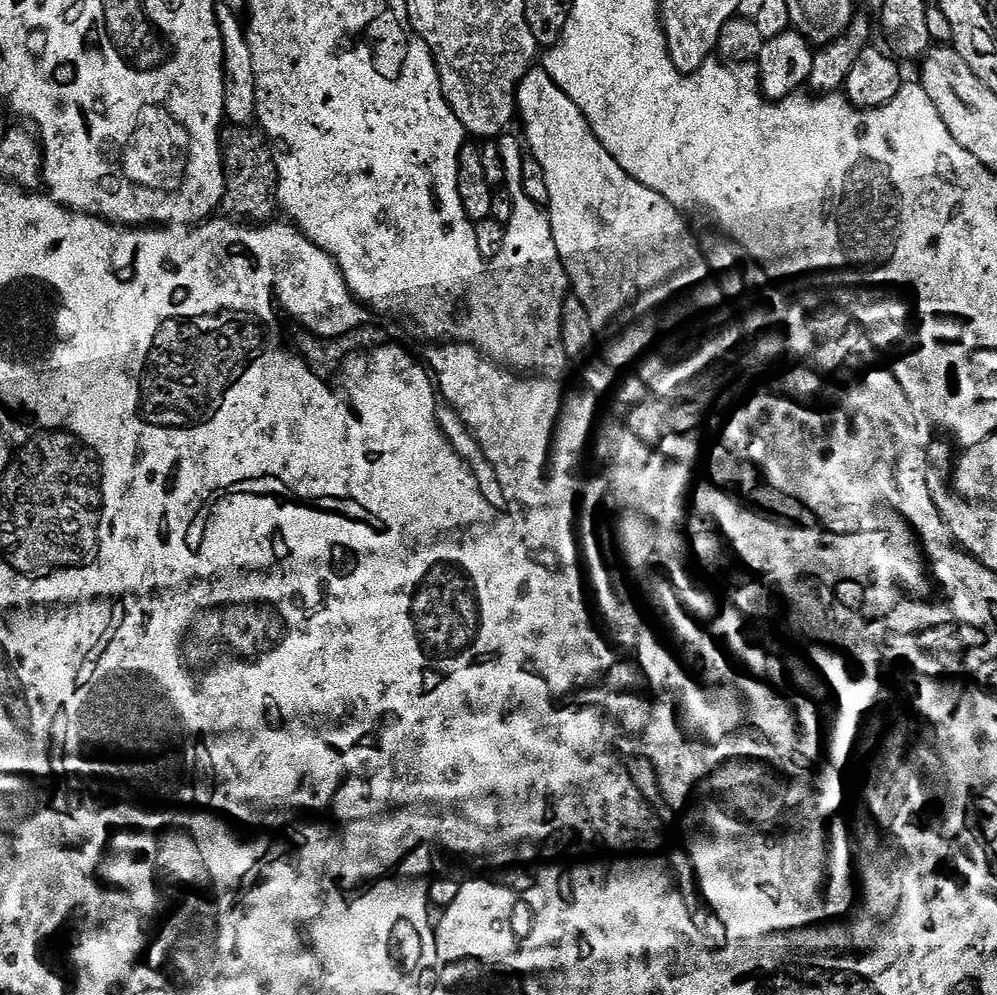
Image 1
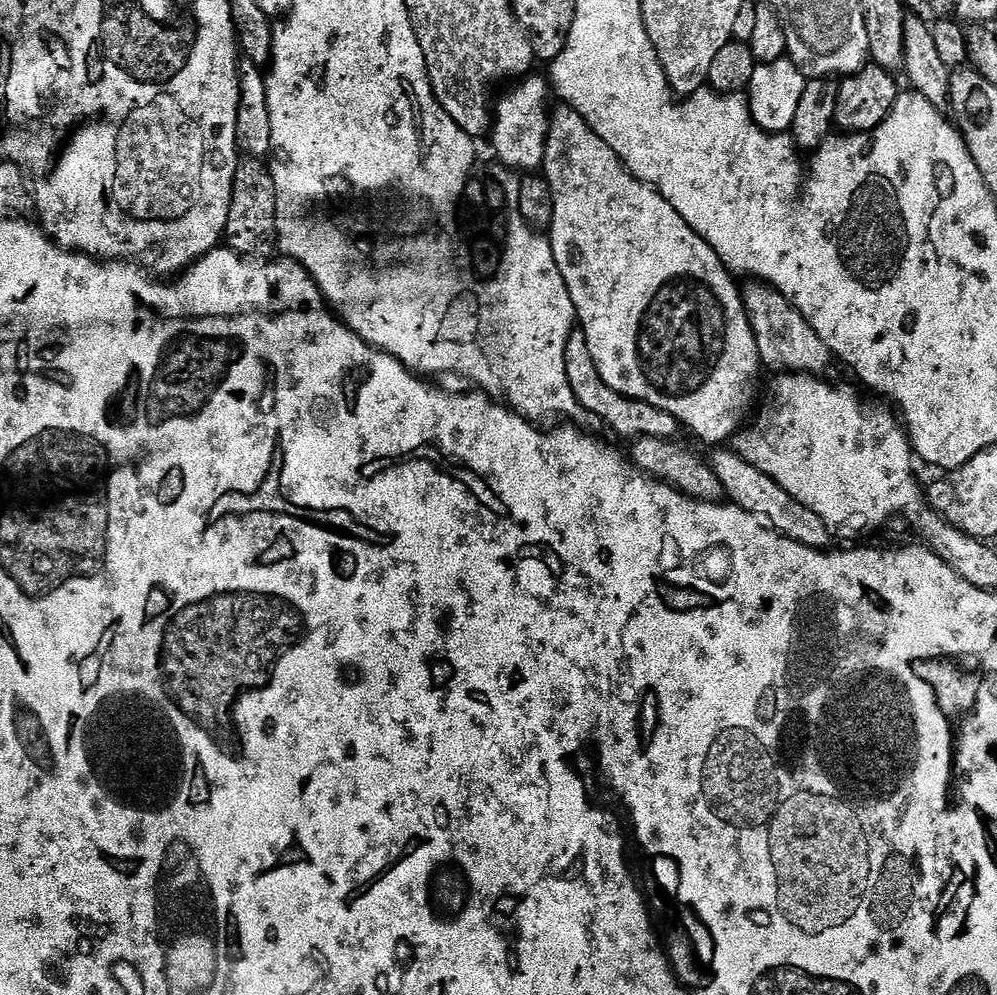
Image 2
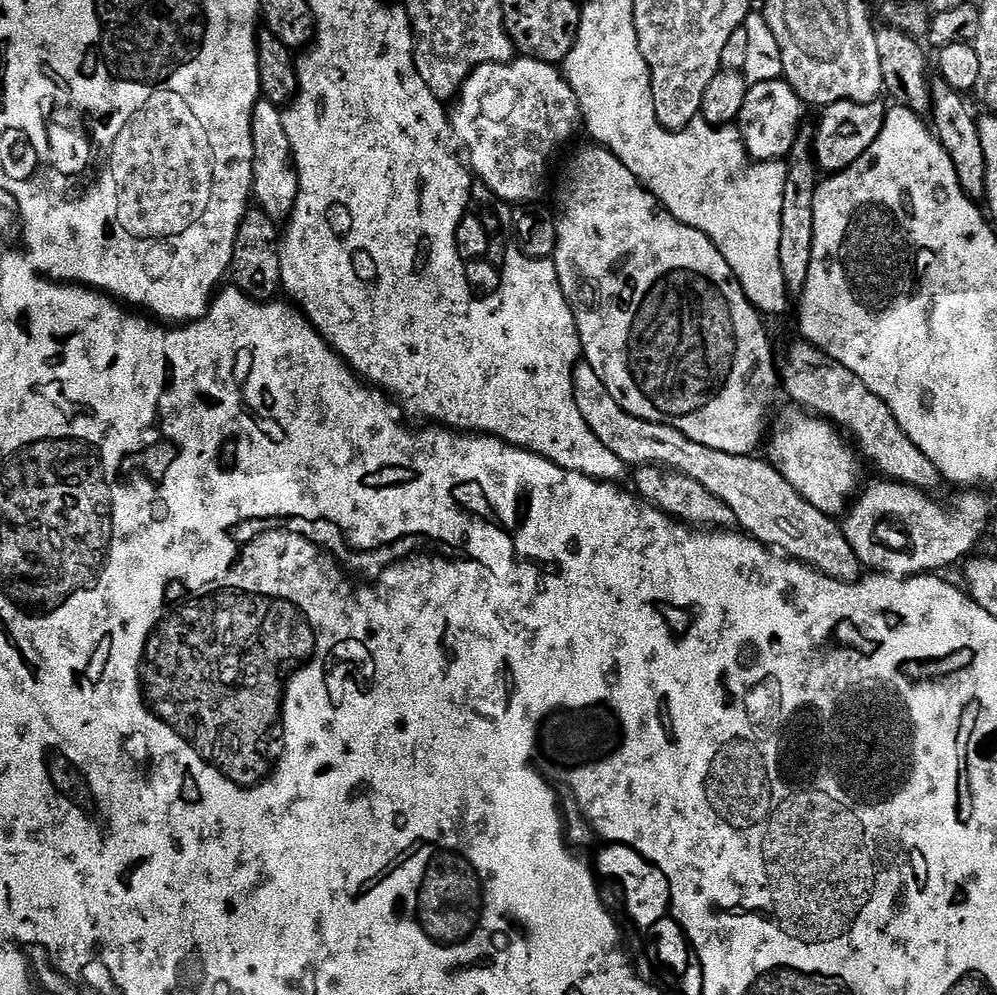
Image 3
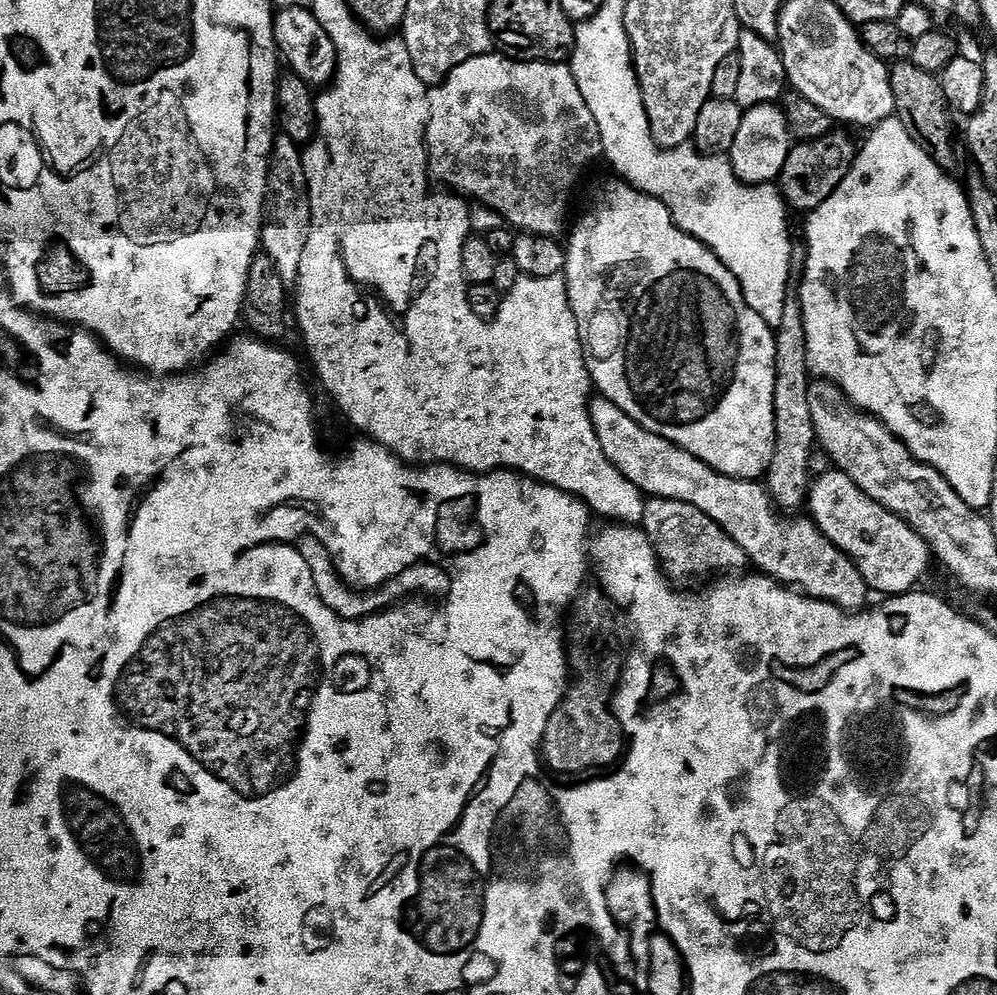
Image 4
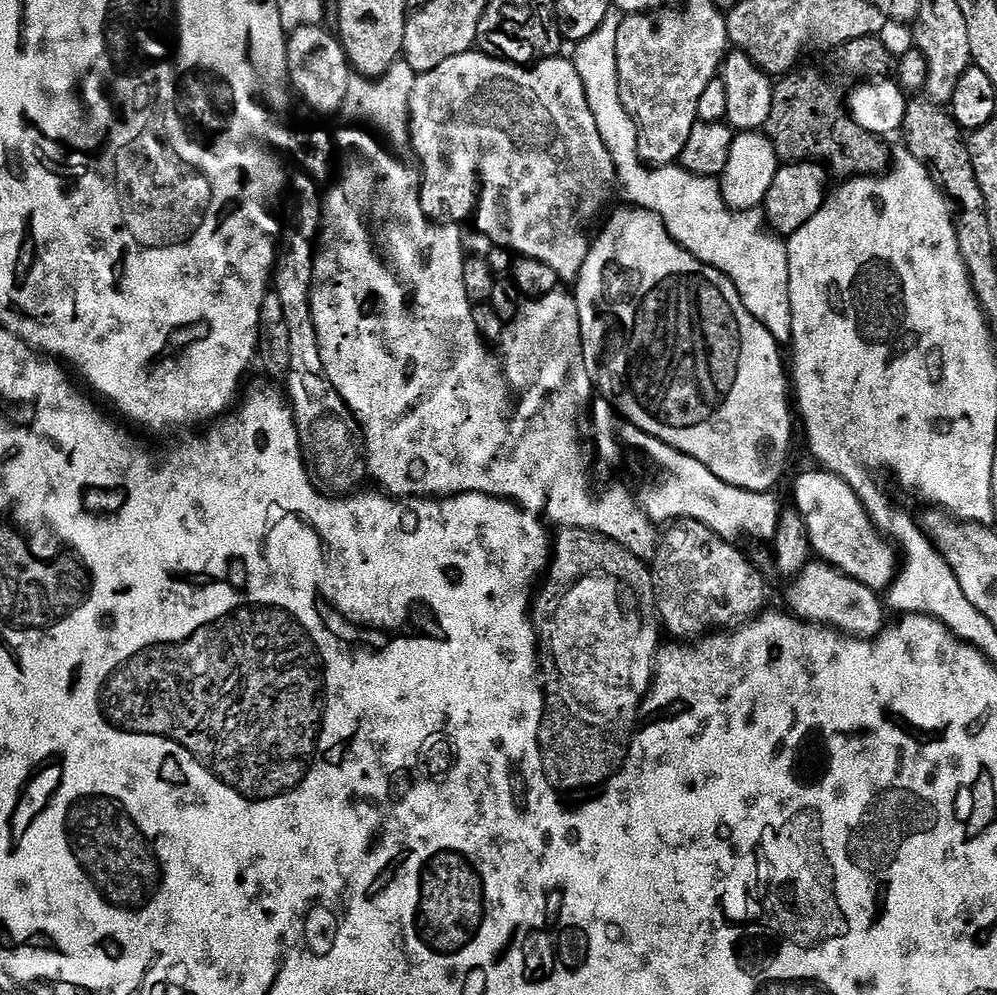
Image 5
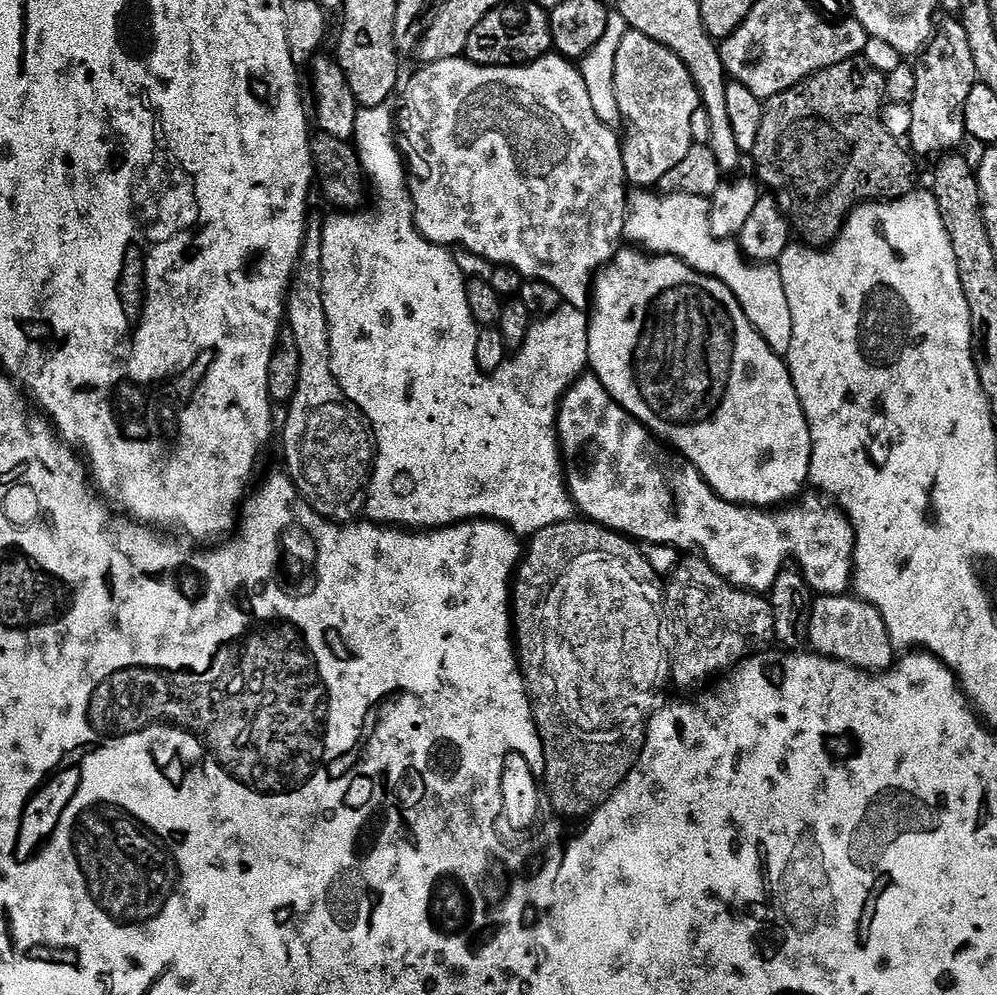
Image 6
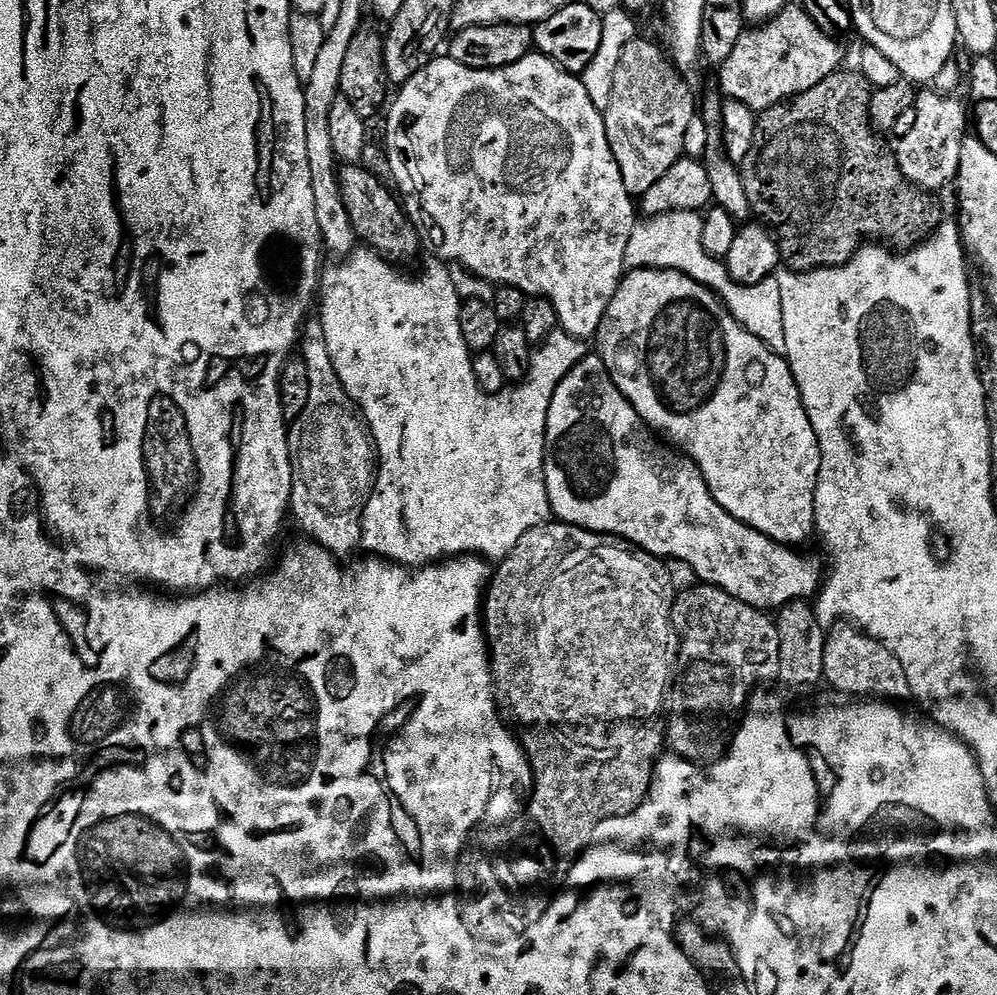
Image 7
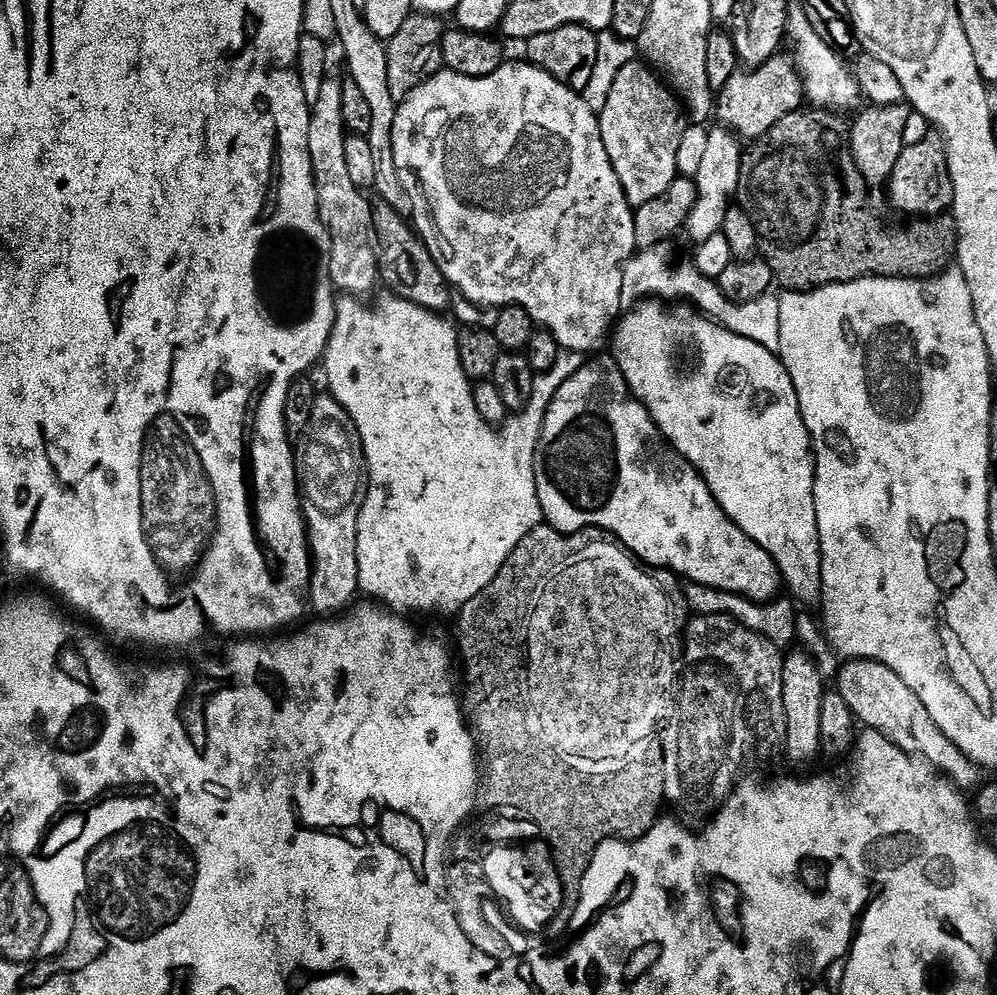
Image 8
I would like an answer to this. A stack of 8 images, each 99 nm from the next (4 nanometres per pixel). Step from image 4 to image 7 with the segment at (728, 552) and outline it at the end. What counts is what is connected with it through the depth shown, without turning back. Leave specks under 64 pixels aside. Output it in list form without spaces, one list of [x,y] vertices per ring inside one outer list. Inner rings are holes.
[[[701,583],[697,587],[679,593],[675,598],[677,600],[673,599],[671,601],[670,611],[672,613],[674,636],[678,641],[678,675],[675,677],[674,683],[670,688],[670,712],[672,708],[672,717],[668,720],[668,728],[666,727],[666,740],[670,748],[672,744],[671,751],[675,755],[683,756],[684,759],[692,761],[697,766],[708,766],[719,760],[727,752],[730,737],[733,735],[742,713],[749,707],[754,693],[759,689],[756,687],[759,684],[768,684],[771,680],[773,682],[777,679],[779,674],[779,632],[776,629],[775,619],[767,611],[755,608],[754,606],[746,606],[746,602],[738,602],[738,598],[734,598],[722,591],[722,589],[714,588],[710,584]]]

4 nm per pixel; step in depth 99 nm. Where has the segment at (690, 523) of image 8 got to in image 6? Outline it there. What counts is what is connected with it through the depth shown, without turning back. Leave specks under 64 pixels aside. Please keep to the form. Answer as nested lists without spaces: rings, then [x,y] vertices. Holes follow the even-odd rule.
[[[579,376],[568,387],[568,393],[560,401],[560,413],[556,415],[556,434],[560,442],[564,478],[573,505],[581,517],[594,524],[601,524],[609,532],[618,532],[625,538],[640,540],[636,542],[644,544],[666,544],[677,550],[697,548],[702,559],[724,580],[729,580],[736,588],[757,594],[771,593],[778,574],[792,560],[796,560],[792,562],[804,576],[804,581],[811,586],[813,593],[842,596],[852,588],[852,555],[856,549],[856,531],[845,512],[820,494],[801,495],[795,502],[779,510],[731,504],[723,500],[717,492],[712,491],[704,481],[704,476],[685,456],[665,446],[635,420],[604,389],[597,376]]]

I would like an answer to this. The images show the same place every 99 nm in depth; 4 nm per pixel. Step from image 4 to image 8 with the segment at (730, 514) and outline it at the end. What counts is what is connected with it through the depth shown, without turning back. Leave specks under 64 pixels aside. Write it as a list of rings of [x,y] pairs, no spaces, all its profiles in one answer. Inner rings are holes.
[[[848,660],[845,665],[834,688],[846,706],[850,706],[853,717],[864,723],[865,729],[882,733],[906,755],[923,760],[961,790],[975,789],[981,783],[980,765],[966,758],[966,754],[962,754],[962,750],[958,750],[958,746],[954,746],[954,742],[950,742],[950,738],[946,738],[946,734],[934,726],[934,718],[930,718],[926,706],[918,702],[918,694],[914,694],[914,690],[910,690],[910,686],[906,686],[906,682],[902,682],[894,670],[890,670],[890,666],[882,666],[882,662],[873,660]]]

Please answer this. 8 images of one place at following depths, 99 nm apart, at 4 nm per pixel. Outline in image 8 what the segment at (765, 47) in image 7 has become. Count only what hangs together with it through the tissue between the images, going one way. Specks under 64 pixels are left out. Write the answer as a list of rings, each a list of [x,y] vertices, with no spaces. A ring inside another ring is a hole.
[[[784,54],[772,56],[762,66],[751,70],[737,70],[726,86],[719,89],[714,112],[723,127],[731,128],[737,137],[755,142],[764,136],[788,112],[797,111],[805,103],[804,83],[798,69]]]

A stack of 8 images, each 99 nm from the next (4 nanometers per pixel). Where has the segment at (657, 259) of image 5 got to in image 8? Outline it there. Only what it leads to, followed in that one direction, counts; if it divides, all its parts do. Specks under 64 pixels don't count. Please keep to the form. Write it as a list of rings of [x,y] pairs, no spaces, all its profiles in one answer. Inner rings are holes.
[[[641,302],[629,307],[628,312],[620,320],[620,325],[615,325],[611,333],[612,349],[610,355],[628,383],[628,391],[643,404],[652,416],[652,421],[660,427],[660,433],[665,441],[676,449],[679,456],[685,456],[690,463],[700,471],[700,476],[708,483],[710,494],[718,502],[720,509],[732,519],[778,566],[783,587],[788,588],[791,599],[804,604],[815,605],[820,599],[822,586],[822,572],[820,570],[820,539],[818,538],[818,518],[814,506],[814,478],[816,477],[816,461],[812,455],[812,439],[808,433],[806,422],[800,413],[798,394],[794,390],[794,382],[790,382],[790,374],[779,355],[773,349],[762,346],[758,342],[750,342],[750,338],[742,338],[724,328],[716,321],[708,319],[692,306],[669,306],[664,302]]]

